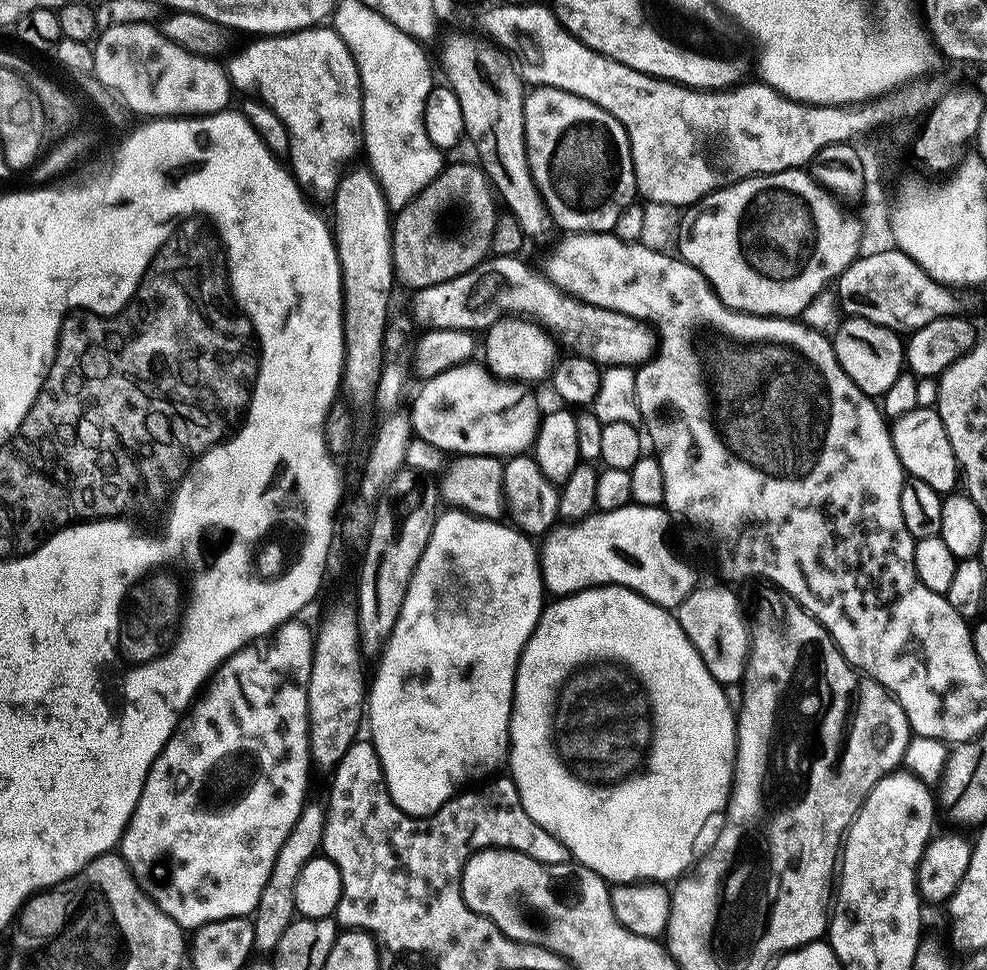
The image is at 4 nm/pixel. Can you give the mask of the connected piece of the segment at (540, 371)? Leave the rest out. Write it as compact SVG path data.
M506 316L504 319L491 324L482 336L482 352L484 348L483 361L487 364L489 371L498 378L510 382L525 382L524 380L547 381L552 375L552 369L556 366L558 353L558 340L548 328L539 322L533 322L528 318L517 318Z

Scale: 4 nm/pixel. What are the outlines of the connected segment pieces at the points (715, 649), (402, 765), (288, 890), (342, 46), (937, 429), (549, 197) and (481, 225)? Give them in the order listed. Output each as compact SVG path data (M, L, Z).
M723 583L697 586L674 609L678 626L690 638L694 650L706 662L706 670L719 684L739 684L744 679L744 667L748 665L749 621L740 613L740 600Z
M447 509L437 517L434 530L431 531L430 541L426 544L422 558L419 559L418 566L415 567L415 572L411 576L410 586L407 587L406 592L406 602L402 602L402 611L395 623L394 630L379 653L380 665L376 668L376 677L373 680L371 677L370 687L366 692L366 732L380 759L390 798L406 814L432 816L465 786L499 773L496 771L500 767L503 769L509 763L509 728L516 667L520 661L522 650L532 636L534 626L544 610L545 603L546 593L544 580L540 576L537 545L519 528L509 526L500 520L484 520L471 516L459 509Z
M312 802L305 803L300 812L298 822L294 822L294 830L282 842L282 850L278 850L278 858L274 858L274 870L270 870L270 878L266 878L266 886L262 886L262 898L258 898L256 911L250 919L254 926L254 942L259 951L271 953L278 946L278 938L286 934L286 926L290 926L297 915L294 902L294 886L298 882L298 874L302 874L302 866L310 862L310 858L321 851L324 842L325 809Z
M332 26L305 28L302 32L289 32L266 36L244 49L232 61L227 61L226 71L233 89L248 92L249 97L262 101L286 126L290 134L287 159L292 160L290 171L301 189L313 188L320 196L331 197L342 177L343 164L361 155L364 143L363 90L360 88L358 66L346 42Z
M918 406L895 417L891 421L890 431L894 450L898 454L900 464L909 477L924 480L935 492L948 494L958 484L958 465L956 455L950 446L950 438L946 434L946 426L942 426L942 418L936 413L935 407Z
M536 86L524 97L524 141L551 223L568 234L611 233L622 210L637 195L630 142L622 122L578 94Z
M473 162L473 164L451 164L449 163L443 167L441 172L437 174L425 189L418 193L406 207L395 213L394 219L392 220L392 271L395 279L399 283L401 280L406 287L412 288L411 290L438 286L438 282L450 282L450 278L458 278L458 274L466 274L471 268L476 268L492 250L494 226L496 225L498 215L498 209L496 209L496 204L498 208L498 200L494 195L494 189L489 181L488 175L484 173L483 167L476 162Z

